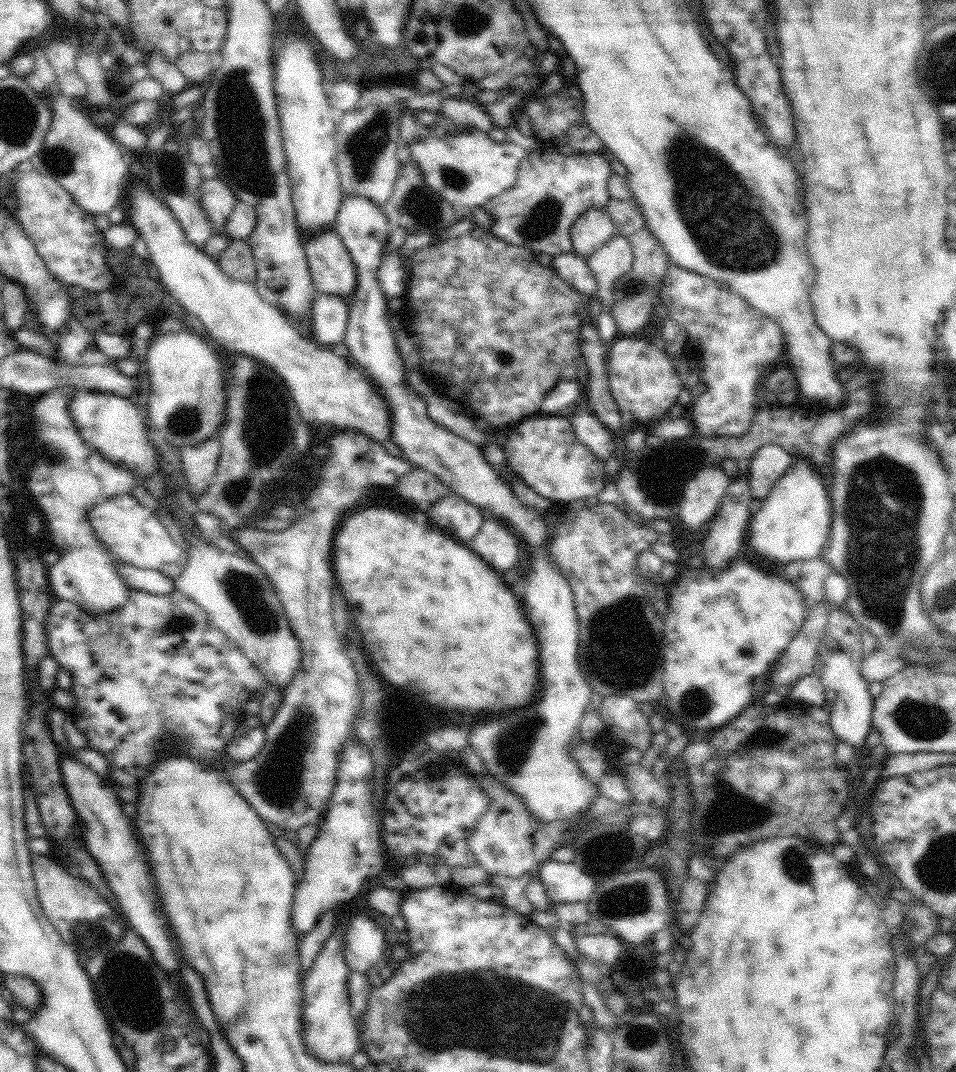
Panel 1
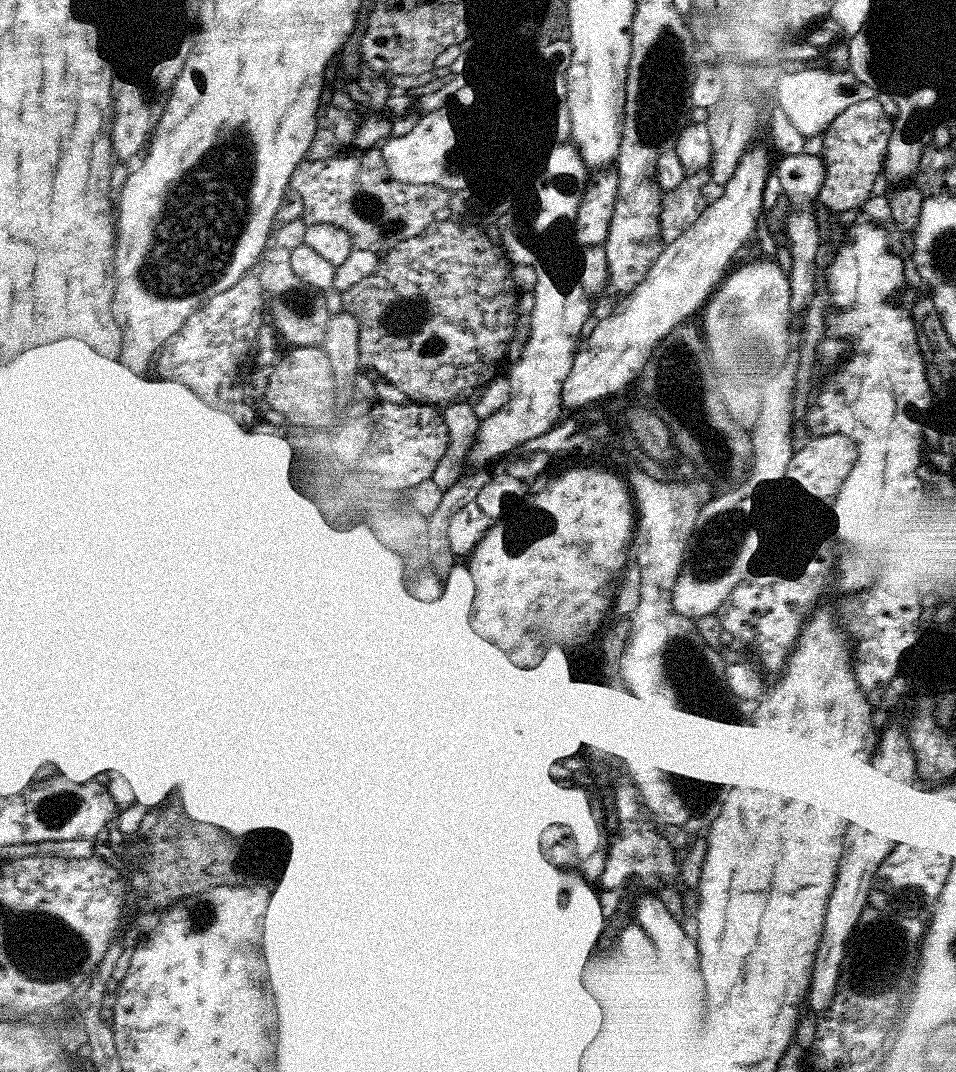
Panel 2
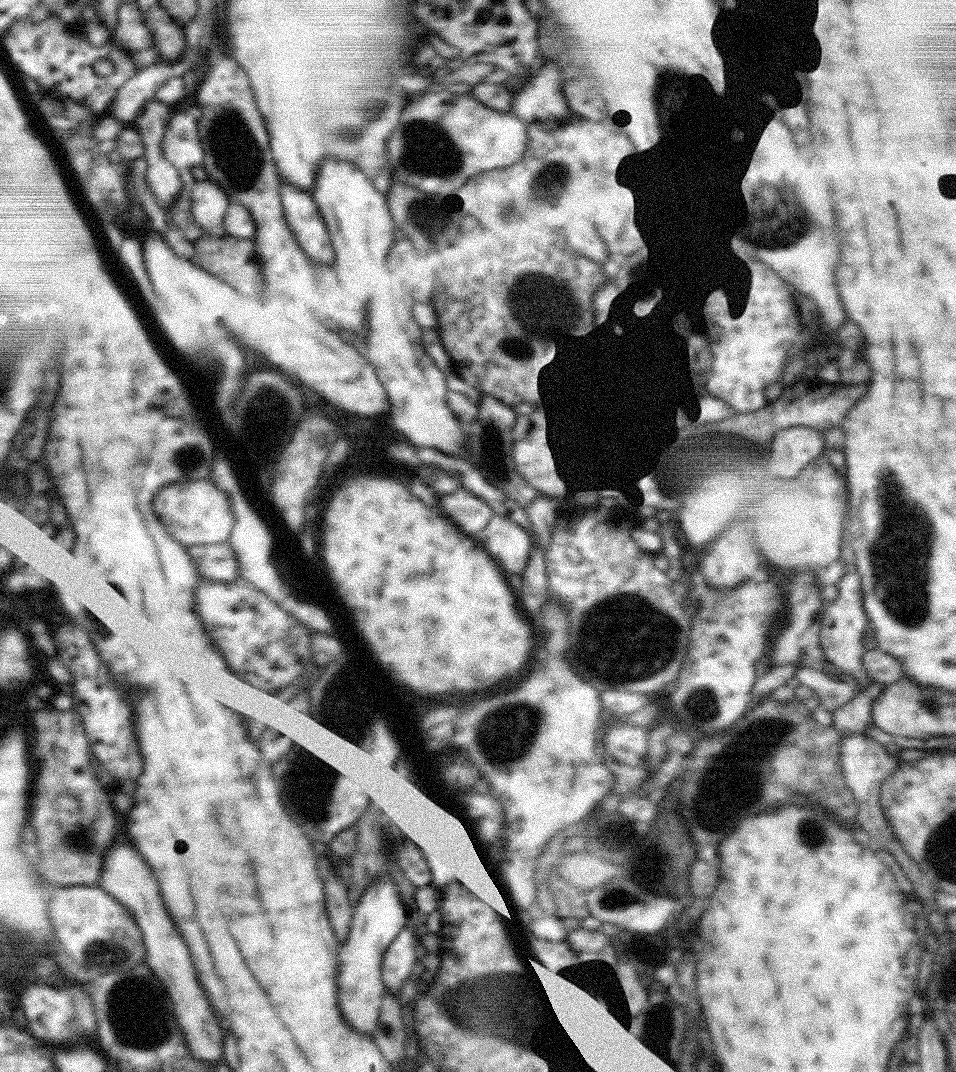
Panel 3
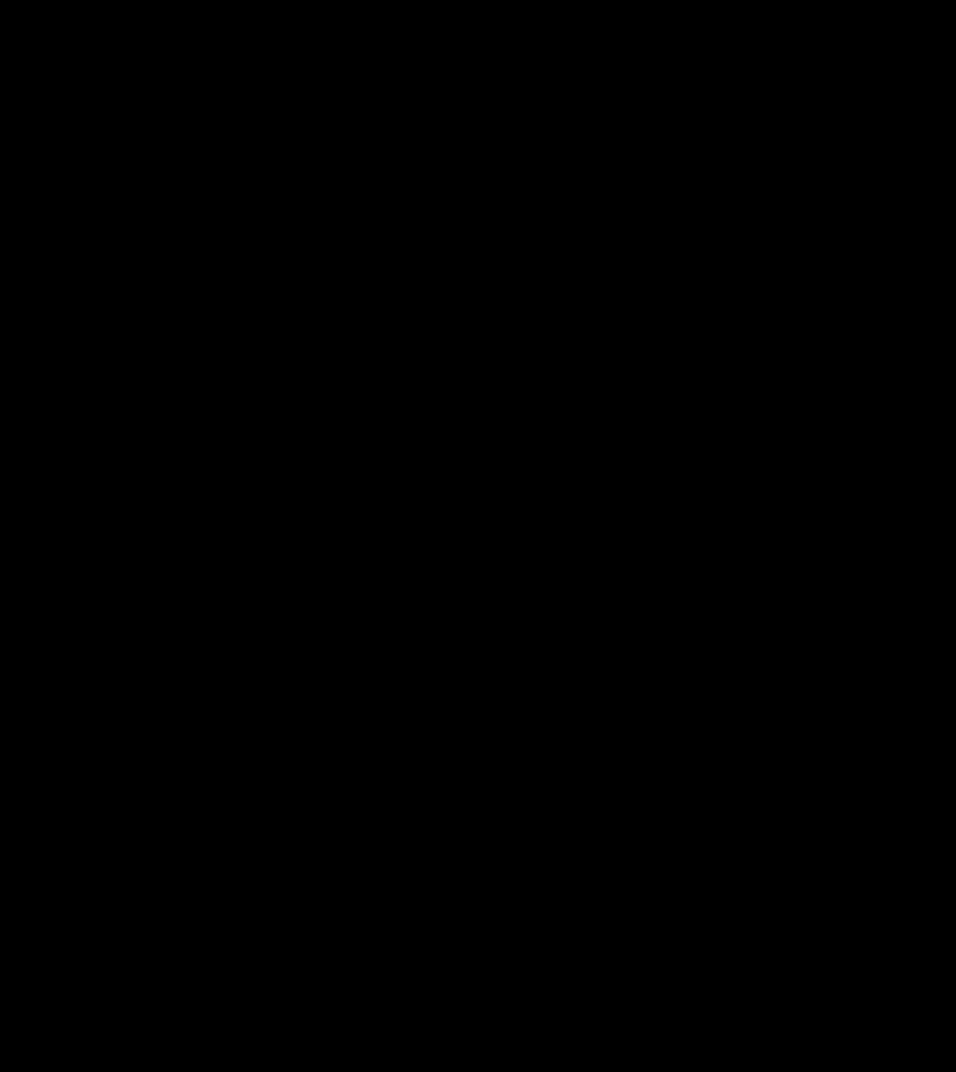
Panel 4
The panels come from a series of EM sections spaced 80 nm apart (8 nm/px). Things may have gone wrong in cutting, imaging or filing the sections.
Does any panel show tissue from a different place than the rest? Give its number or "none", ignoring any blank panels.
none

